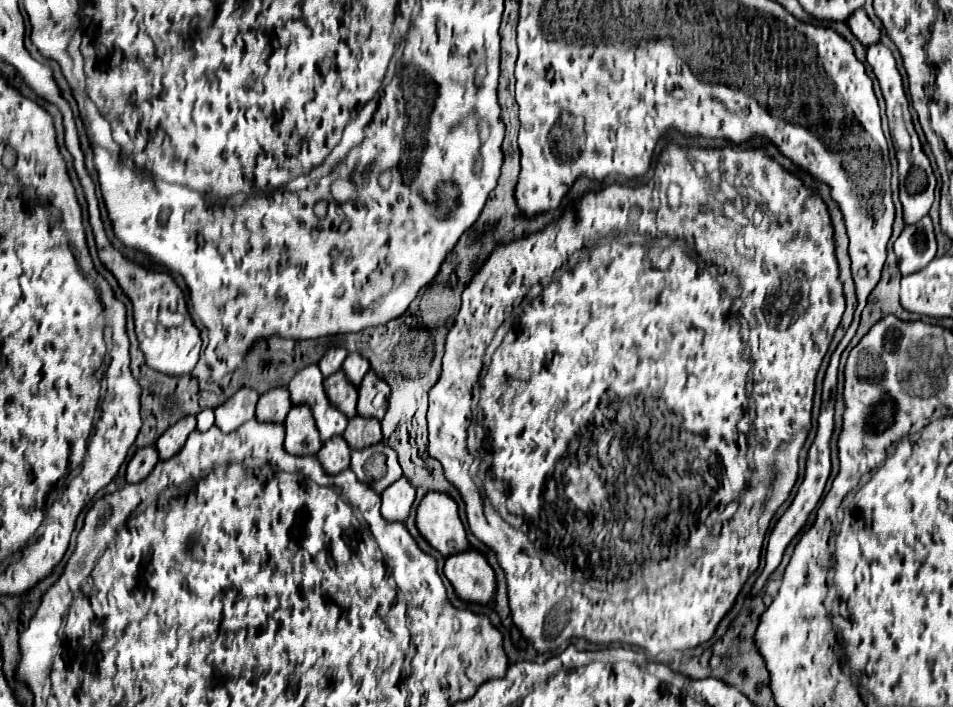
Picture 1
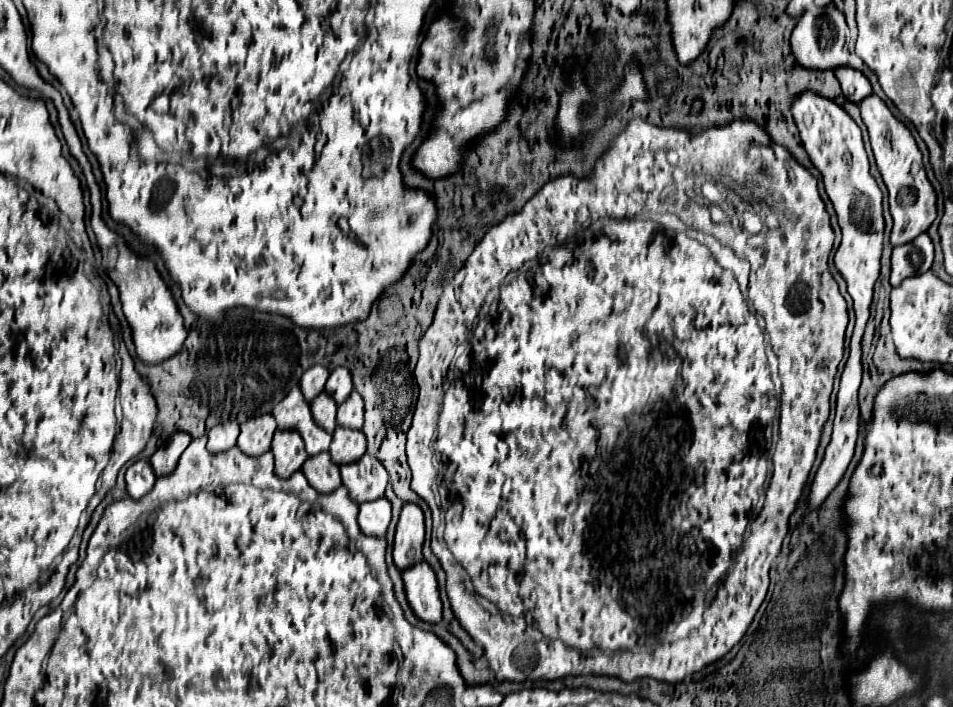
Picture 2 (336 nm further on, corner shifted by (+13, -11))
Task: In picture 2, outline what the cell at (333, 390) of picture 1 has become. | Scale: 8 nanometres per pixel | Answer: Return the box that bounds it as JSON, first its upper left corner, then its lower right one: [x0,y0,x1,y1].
[311,393,337,433]

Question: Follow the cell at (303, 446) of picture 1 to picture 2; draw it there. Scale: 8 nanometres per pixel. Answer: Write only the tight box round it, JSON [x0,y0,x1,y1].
[271,429,309,479]

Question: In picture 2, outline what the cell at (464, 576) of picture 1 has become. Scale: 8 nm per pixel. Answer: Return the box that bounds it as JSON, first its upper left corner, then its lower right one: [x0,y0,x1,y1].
[403,561,443,623]

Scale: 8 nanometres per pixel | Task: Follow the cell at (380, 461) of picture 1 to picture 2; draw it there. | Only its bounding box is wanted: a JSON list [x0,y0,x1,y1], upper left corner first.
[341,455,389,505]

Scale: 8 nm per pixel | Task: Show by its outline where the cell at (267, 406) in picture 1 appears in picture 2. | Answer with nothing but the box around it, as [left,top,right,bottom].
[237,413,277,455]

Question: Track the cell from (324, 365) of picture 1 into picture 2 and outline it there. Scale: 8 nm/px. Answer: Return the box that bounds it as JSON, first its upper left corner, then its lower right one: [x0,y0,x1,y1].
[299,365,329,401]

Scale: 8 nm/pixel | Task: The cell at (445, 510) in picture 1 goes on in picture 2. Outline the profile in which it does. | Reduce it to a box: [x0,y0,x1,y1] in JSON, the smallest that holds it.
[393,503,425,571]

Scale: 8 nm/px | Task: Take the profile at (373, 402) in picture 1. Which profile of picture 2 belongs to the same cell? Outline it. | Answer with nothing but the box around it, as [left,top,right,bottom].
[337,391,363,429]

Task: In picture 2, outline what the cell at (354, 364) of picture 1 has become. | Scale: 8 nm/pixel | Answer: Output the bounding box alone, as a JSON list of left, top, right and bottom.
[325,367,353,405]

